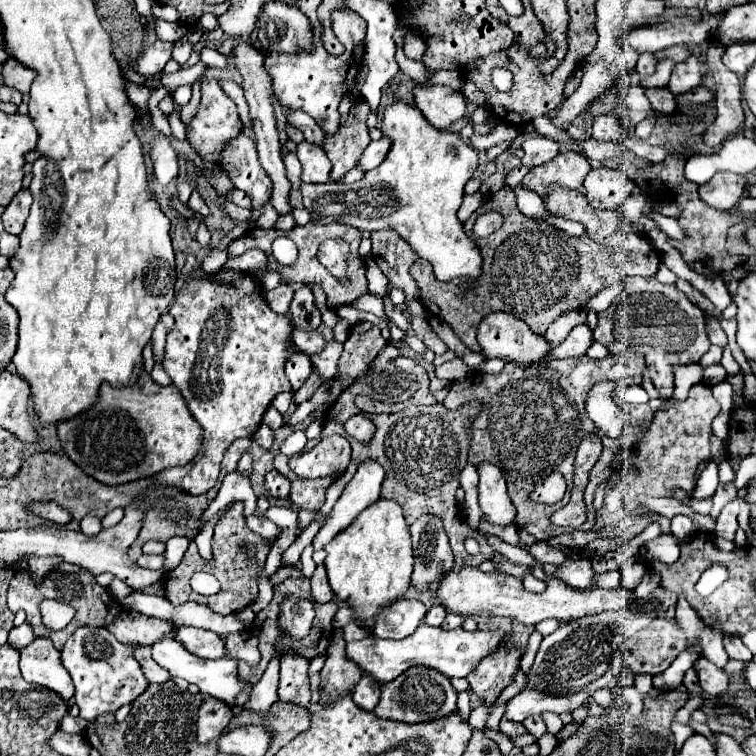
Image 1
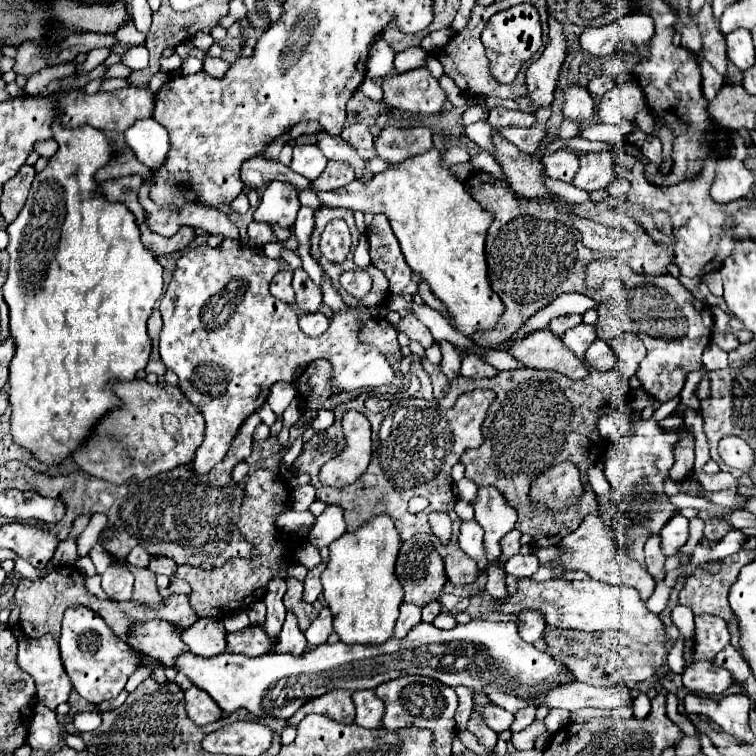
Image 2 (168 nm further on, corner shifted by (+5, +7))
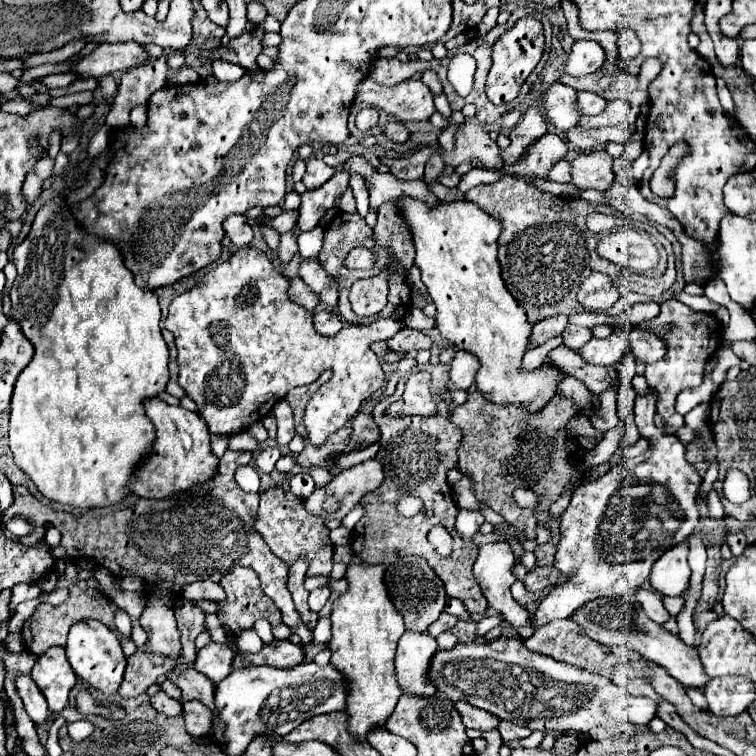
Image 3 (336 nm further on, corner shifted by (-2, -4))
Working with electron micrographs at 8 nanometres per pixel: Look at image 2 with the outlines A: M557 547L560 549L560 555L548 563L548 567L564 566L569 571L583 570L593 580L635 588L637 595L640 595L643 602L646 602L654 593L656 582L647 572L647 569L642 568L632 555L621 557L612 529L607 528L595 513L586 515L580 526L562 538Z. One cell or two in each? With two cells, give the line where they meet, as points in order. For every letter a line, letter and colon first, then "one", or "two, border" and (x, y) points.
A: one

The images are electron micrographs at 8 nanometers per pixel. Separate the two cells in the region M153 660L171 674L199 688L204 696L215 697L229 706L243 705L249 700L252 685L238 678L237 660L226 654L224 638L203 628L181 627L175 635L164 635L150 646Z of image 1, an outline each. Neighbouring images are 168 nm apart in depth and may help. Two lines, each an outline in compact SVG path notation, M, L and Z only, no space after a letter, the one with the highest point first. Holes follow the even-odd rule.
M181 627L175 638L189 653L201 659L214 660L226 656L224 638L203 628Z
M164 635L150 646L153 660L171 674L171 678L181 678L199 688L204 696L215 697L229 706L243 705L249 700L252 685L241 682L238 678L237 660L230 656L222 659L206 660L192 655L176 641L175 635Z

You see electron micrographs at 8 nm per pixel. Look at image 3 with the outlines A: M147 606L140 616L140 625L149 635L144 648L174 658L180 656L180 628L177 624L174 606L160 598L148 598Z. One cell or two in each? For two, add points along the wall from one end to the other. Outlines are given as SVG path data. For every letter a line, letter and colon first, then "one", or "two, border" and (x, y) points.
A: one

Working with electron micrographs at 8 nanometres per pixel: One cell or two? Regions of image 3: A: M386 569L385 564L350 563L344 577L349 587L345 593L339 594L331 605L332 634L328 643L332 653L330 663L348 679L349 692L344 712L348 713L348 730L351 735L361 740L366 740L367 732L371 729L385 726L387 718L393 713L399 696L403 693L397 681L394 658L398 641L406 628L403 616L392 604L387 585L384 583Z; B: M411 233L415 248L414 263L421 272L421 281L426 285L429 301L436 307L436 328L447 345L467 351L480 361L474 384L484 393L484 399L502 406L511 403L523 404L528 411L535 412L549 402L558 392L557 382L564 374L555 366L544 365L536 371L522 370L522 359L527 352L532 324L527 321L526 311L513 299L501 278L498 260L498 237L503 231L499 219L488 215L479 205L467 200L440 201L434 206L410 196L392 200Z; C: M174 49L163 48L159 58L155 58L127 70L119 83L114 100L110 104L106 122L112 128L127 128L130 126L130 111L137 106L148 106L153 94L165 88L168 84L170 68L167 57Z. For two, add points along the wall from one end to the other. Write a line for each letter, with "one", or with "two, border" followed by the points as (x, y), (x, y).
A: one
B: one
C: one

